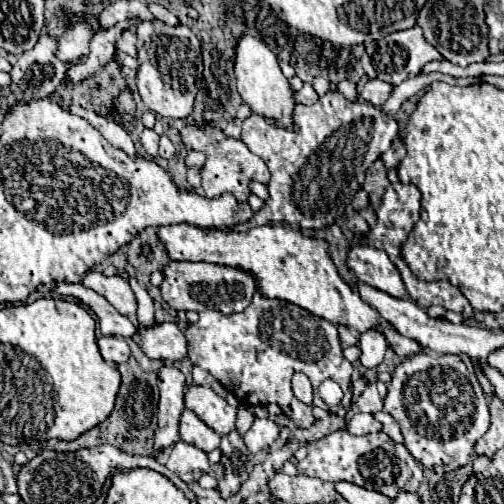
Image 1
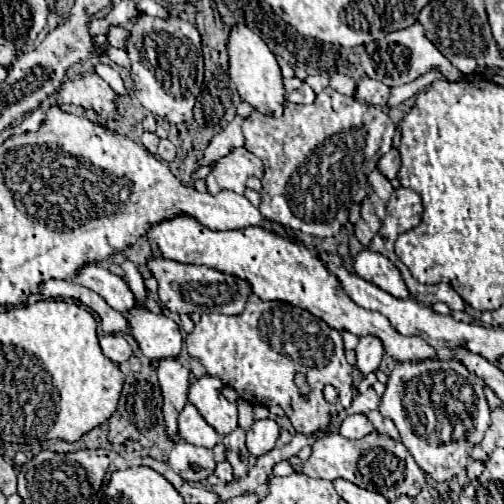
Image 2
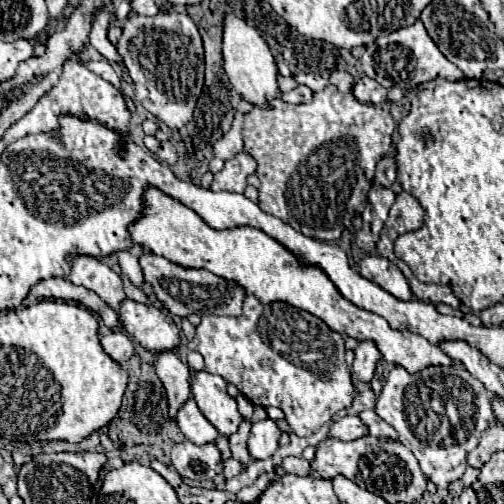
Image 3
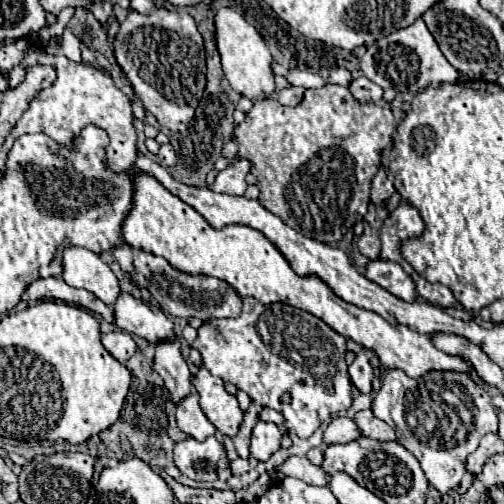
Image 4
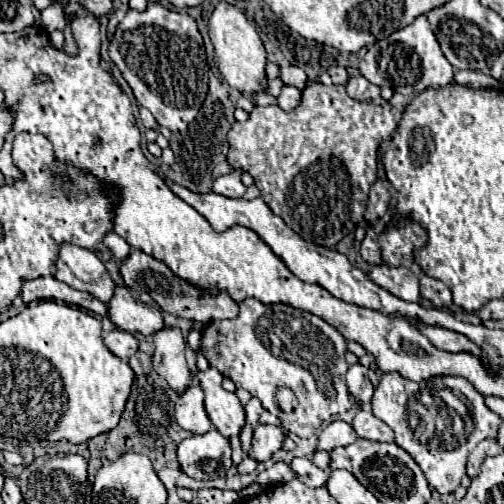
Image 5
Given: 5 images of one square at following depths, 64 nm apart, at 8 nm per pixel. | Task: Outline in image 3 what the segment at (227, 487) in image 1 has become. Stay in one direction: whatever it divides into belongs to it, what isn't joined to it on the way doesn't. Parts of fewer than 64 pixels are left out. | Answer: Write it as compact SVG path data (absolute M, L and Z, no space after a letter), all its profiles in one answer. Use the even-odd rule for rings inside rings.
M242 422L240 428L228 438L230 450L232 450L232 458L238 460L242 464L242 468L246 468L248 466L248 460L250 460L250 454L248 454L248 448L246 448L250 426L252 426L252 422Z

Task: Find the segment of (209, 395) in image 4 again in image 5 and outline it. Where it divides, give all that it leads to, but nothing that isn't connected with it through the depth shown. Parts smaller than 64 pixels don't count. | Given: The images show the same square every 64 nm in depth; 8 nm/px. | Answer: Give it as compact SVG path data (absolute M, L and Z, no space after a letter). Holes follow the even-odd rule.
M210 367L198 372L200 388L204 390L204 408L216 430L224 436L238 436L244 426L244 408L236 394L226 392L221 386L224 376Z

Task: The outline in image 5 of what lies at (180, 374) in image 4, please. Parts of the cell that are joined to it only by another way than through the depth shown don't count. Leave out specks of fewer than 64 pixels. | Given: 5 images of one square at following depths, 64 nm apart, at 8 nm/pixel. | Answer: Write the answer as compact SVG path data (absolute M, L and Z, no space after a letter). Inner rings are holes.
M162 328L154 334L154 370L164 376L168 386L182 394L190 386L190 370L186 366L182 332L178 328Z

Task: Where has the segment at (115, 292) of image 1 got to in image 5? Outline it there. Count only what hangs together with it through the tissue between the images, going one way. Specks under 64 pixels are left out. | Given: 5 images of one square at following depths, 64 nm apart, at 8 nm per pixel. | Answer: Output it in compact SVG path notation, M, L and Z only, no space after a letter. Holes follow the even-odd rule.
M64 244L56 260L56 278L76 290L90 292L104 304L114 296L114 280L110 278L102 260L86 248Z

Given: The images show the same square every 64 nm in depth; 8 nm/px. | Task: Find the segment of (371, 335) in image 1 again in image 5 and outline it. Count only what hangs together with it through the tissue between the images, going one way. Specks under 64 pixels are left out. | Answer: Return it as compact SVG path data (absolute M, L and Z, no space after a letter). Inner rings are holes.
M360 362L352 364L346 372L346 384L350 388L350 394L362 404L362 408L368 408L374 394L374 388L368 378L368 368L362 366Z

